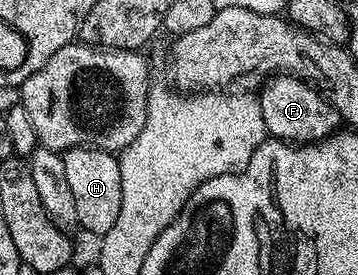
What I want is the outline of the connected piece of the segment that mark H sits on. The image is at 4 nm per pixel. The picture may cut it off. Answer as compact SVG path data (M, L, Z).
M75 146L72 150L62 151L61 155L69 190L73 192L79 226L96 236L107 234L117 221L117 212L121 212L121 168L118 157L112 151L98 150L96 146Z

